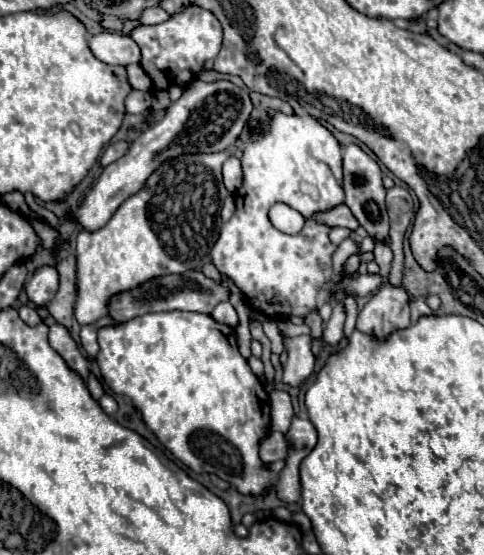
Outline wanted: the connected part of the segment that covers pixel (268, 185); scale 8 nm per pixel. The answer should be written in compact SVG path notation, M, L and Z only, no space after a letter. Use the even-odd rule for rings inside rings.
M270 113L270 115L272 115L270 133L264 135L258 143L248 143L244 147L244 155L240 159L244 179L240 189L234 193L236 211L232 219L222 225L220 237L212 247L210 257L216 269L226 273L234 281L234 285L246 295L248 303L256 311L260 311L262 315L274 321L284 321L290 319L290 315L306 317L310 311L316 311L318 291L332 281L332 255L336 251L336 247L328 239L332 227L324 223L316 223L312 221L312 217L316 213L330 211L344 203L342 147L334 139L334 135L310 115L282 115L282 113ZM278 201L290 205L292 209L304 215L306 225L300 233L288 235L272 227L268 211Z

